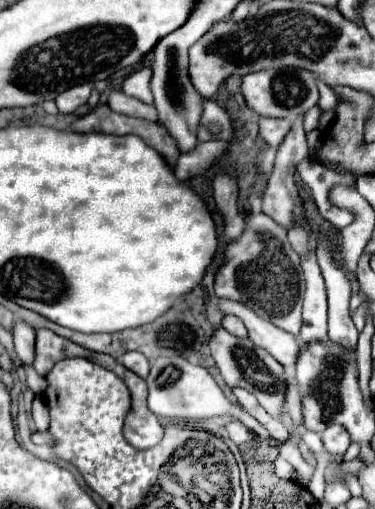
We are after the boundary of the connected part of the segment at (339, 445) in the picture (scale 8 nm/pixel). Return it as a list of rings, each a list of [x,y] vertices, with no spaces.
[[[329,425],[323,431],[323,443],[325,443],[327,451],[337,453],[337,455],[345,455],[347,447],[351,445],[351,437],[349,437],[349,433],[347,433],[345,427],[341,427],[341,425]]]

